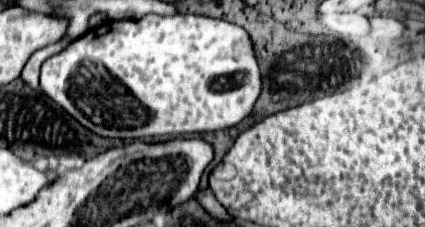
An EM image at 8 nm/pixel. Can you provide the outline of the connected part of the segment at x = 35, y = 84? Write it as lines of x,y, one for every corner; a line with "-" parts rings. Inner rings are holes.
53,43
53,45
47,45
47,47
39,49
39,51
35,51
35,53
31,55
31,59
27,61
27,65
25,65
23,73
21,73
21,79
23,79
29,87
39,89
39,69
41,69
43,61
49,59
51,55
59,53
59,51
61,51
61,45
55,45
55,43

